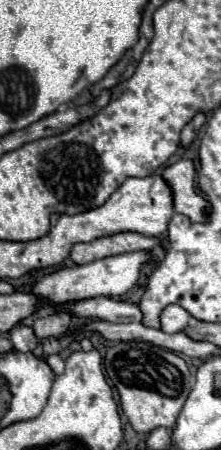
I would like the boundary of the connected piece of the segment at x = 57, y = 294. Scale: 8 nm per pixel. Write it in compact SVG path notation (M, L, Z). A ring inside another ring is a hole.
M148 250L138 252L126 252L118 256L110 256L104 260L96 260L84 266L72 266L62 268L50 276L44 276L40 282L34 284L34 294L46 294L46 298L54 298L54 302L74 302L82 298L96 298L96 296L122 296L130 288L136 286L140 278L142 266L152 258Z

